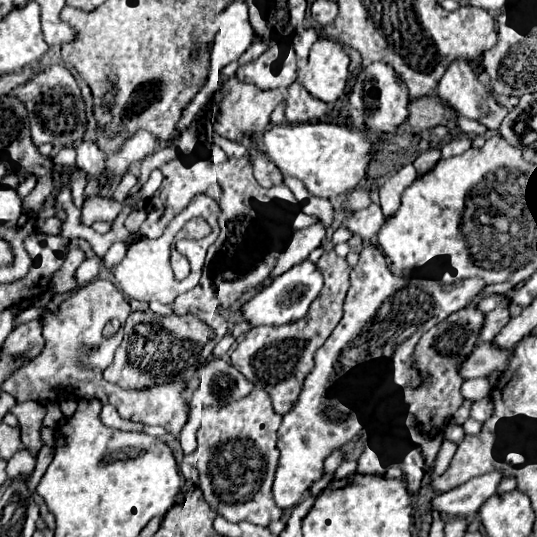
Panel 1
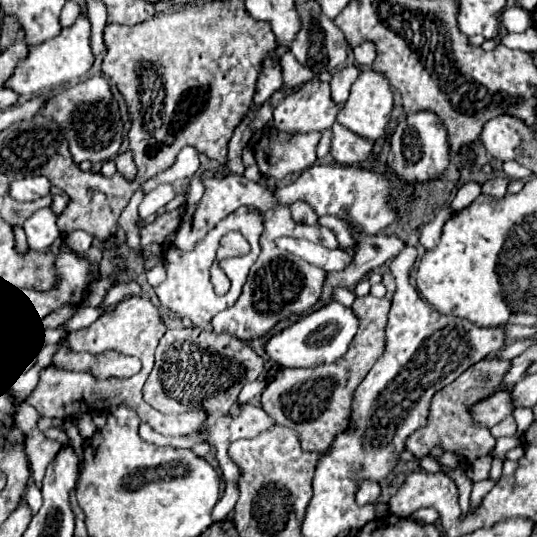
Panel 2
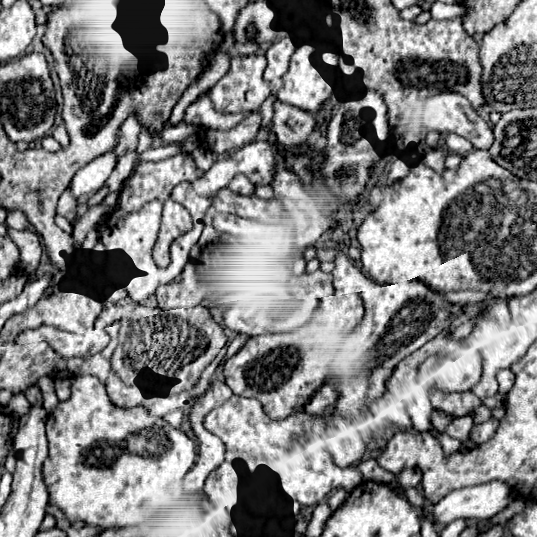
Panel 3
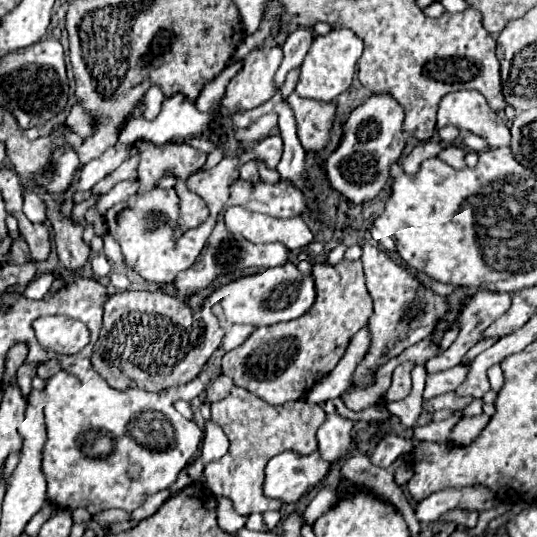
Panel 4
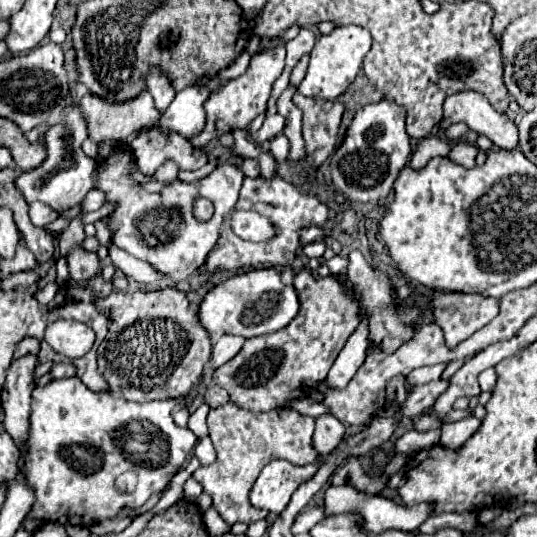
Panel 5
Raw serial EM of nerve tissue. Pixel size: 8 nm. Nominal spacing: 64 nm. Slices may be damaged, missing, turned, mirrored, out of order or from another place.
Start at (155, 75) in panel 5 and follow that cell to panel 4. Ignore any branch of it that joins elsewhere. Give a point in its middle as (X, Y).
(154, 99)

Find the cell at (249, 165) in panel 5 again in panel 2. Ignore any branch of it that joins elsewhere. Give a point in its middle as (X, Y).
(302, 212)

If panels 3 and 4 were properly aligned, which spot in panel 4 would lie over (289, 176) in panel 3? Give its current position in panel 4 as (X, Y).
(304, 170)

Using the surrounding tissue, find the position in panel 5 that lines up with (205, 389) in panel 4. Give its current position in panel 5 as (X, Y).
(196, 400)

